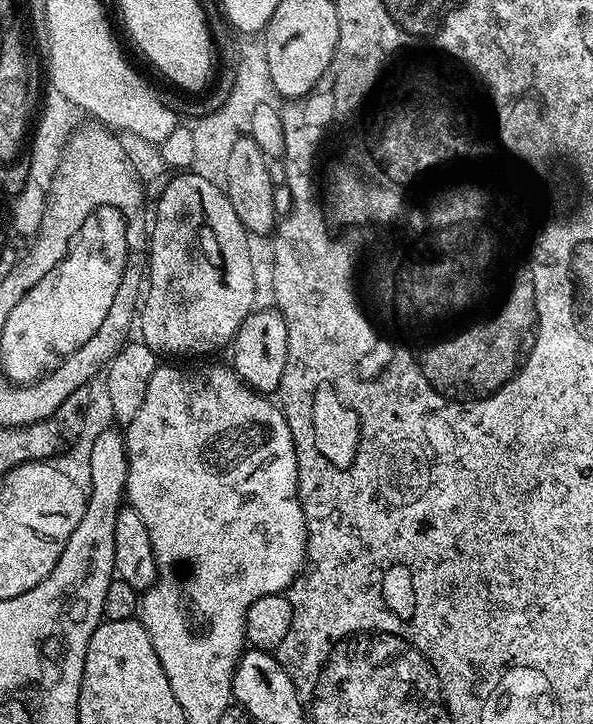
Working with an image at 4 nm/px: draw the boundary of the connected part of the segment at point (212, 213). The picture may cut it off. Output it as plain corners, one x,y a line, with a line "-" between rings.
186,170
176,174
164,188
160,194
160,198
156,204
156,214
154,216
154,224
150,226
150,237
148,240
148,257
146,260
146,289
138,310
138,328
140,324
140,340
141,343
150,346
153,353
157,356
166,354
168,358
176,358
172,356
198,356
200,354
208,354
222,347
224,349
231,343
234,334
238,330
238,326
242,324
253,308
254,296
256,294
256,282
254,280
254,266
252,264
252,256
250,254
249,235
238,216
234,211
234,206
230,204
230,200
225,195
223,189
216,185
208,178
194,173
194,170

